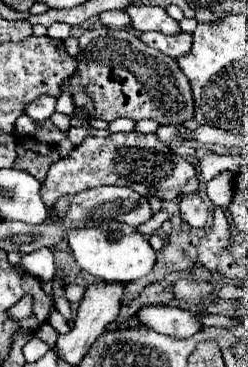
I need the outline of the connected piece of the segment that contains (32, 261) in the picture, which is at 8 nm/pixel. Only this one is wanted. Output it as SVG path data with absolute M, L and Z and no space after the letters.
M36 250L26 254L20 262L20 268L34 274L40 280L52 280L54 276L54 256L50 250Z

